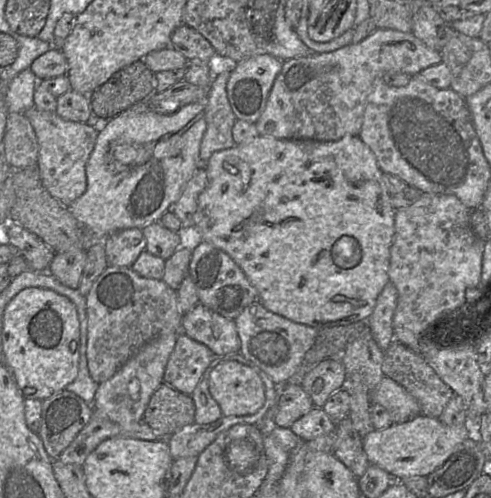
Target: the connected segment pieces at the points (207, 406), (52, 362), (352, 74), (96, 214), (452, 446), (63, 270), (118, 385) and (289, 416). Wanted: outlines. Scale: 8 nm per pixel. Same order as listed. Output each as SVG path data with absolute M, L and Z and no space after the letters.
M215 356L191 394L195 405L194 422L196 424L210 424L223 416L218 403L213 399L208 389L210 375L208 372L211 367L218 366L220 364L218 362Z
M30 287L18 292L2 316L2 349L25 400L43 401L65 390L78 374L80 324L75 305L50 289Z
M377 29L363 41L341 49L313 53L307 57L283 62L267 98L266 106L255 126L260 136L283 140L336 141L345 136L359 136L368 96L377 77L385 72L417 75L422 70L442 63L440 52L428 47L412 32Z
M140 101L96 127L98 136L85 168L86 190L67 208L82 227L102 240L111 233L127 228L142 229L158 221L178 200L200 162L200 144L207 127L205 103L189 103L174 113L162 114Z
M420 414L405 423L393 424L380 430L372 429L363 438L363 448L370 464L385 470L393 479L404 479L432 473L470 436L472 428L466 423L448 426L438 418Z
M78 248L55 253L48 272L63 285L76 289L80 282L86 256L86 250Z
M162 332L146 343L111 378L98 384L92 408L102 411L108 419L119 425L144 421L144 412L152 394L164 383L164 371L174 349L176 338L175 332Z
M285 383L280 386L277 410L272 425L290 428L295 421L307 414L313 407L313 402L303 390L302 385Z

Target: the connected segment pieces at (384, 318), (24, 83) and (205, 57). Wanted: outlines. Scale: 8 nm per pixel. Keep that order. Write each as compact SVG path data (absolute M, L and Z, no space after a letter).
M387 283L377 297L372 314L366 318L371 335L382 351L394 341L393 315L397 306L396 287Z
M30 68L22 70L10 82L5 95L9 113L24 113L34 107L34 91L38 82Z
M184 24L172 33L170 46L188 61L201 60L214 64L215 50L211 43L200 33Z

